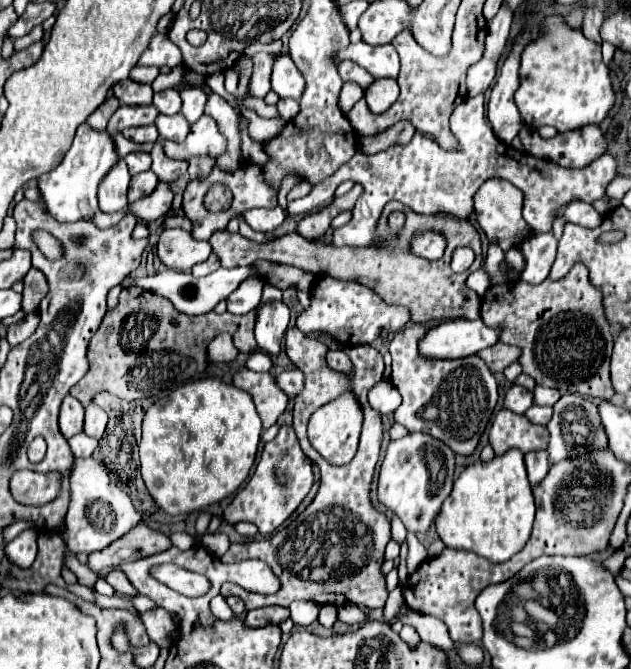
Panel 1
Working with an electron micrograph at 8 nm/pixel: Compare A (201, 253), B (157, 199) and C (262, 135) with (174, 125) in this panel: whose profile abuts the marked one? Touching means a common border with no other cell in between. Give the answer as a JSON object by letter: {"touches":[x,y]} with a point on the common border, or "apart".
{"A":"apart","B":"apart","C":"apart"}

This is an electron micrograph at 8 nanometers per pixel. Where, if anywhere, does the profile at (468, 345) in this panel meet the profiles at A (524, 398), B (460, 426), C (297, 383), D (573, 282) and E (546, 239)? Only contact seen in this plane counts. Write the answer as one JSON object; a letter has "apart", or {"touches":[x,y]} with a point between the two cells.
{"A":"apart","B":{"touches":[440,358]},"C":"apart","D":{"touches":[492,327]},"E":"apart"}

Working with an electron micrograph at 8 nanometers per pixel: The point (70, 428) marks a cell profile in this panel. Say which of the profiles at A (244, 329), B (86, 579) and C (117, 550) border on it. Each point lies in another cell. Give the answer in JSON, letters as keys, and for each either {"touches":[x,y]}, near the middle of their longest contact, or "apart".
{"A":{"touches":[77,399]},"B":"apart","C":"apart"}

